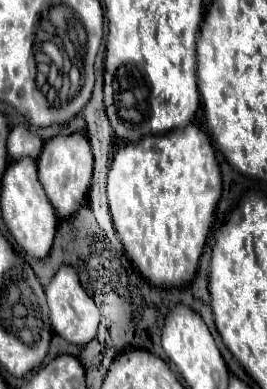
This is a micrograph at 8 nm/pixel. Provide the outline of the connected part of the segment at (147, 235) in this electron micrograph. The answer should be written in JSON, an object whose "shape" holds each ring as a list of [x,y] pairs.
{"shape":[[[190,123],[186,129],[172,131],[168,135],[148,135],[136,143],[120,143],[114,149],[108,171],[108,201],[112,221],[130,261],[150,283],[158,287],[192,281],[220,195],[222,175],[216,161],[216,151],[208,135],[196,123]]]}

